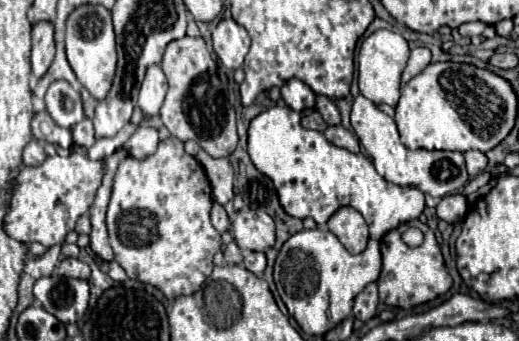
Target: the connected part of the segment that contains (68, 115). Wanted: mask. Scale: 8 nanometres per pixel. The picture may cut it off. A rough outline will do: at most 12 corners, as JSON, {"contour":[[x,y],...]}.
{"contour":[[52,82],[46,110],[72,128],[84,118],[80,94],[68,82]]}

